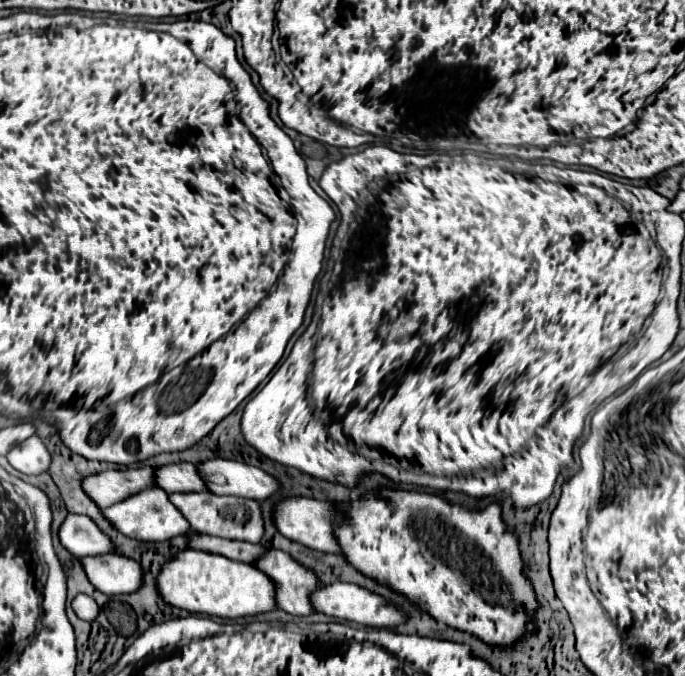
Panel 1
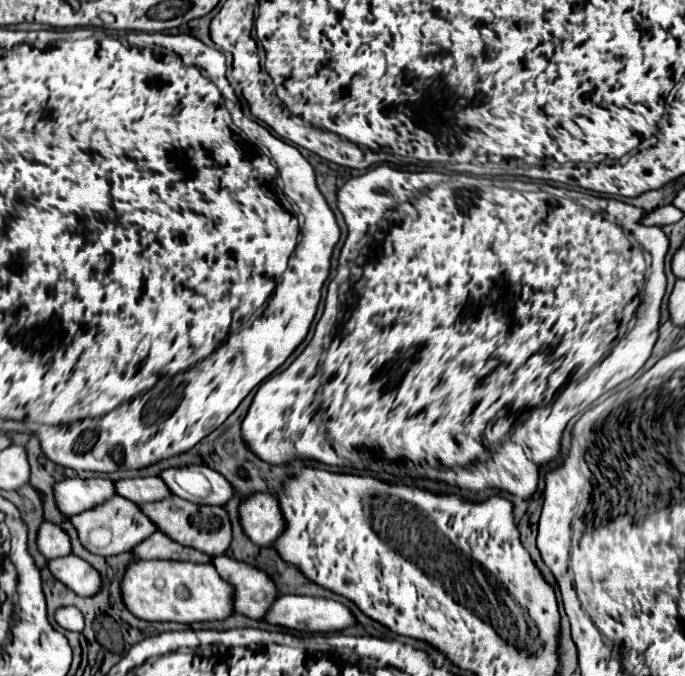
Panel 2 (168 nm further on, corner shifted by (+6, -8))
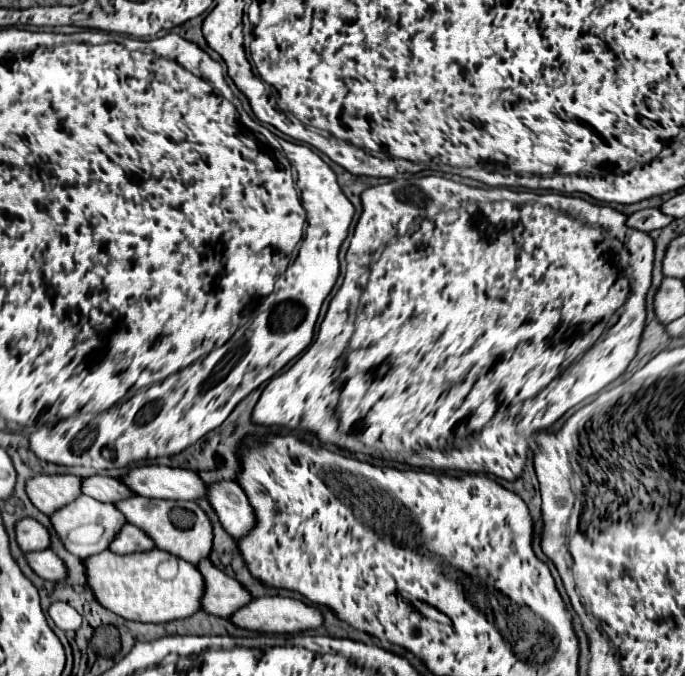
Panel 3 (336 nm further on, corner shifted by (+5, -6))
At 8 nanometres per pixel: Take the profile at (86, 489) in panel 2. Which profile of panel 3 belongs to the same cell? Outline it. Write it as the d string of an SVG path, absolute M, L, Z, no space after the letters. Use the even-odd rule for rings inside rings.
M35 476L31 480L27 480L27 494L31 498L31 502L43 512L43 514L53 514L57 512L61 506L67 506L69 502L73 502L79 494L81 494L81 476Z

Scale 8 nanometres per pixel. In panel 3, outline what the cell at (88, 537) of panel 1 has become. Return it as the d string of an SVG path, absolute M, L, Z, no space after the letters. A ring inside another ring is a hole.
M23 518L21 522L17 522L17 542L23 552L47 550L51 546L49 530L33 518Z

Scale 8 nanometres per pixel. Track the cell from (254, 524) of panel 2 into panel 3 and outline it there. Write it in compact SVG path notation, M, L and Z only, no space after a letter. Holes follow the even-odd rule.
M219 482L209 486L209 502L217 510L221 524L233 538L243 538L257 526L255 510L237 482Z

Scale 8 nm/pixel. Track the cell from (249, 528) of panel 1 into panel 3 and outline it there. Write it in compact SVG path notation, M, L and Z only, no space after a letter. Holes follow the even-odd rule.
M133 496L117 502L119 510L125 514L129 524L145 530L159 550L171 552L179 558L185 558L191 564L197 564L201 558L207 558L213 546L213 526L209 516L195 502L181 500L155 500L145 496Z

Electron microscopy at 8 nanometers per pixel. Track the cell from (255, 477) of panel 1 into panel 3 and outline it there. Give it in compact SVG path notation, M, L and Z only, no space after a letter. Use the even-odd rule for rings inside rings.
M169 466L133 468L121 478L135 494L165 500L199 500L207 496L207 484L195 470Z

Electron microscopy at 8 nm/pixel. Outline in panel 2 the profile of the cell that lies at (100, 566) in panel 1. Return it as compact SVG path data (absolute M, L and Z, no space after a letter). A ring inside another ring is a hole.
M62 556L56 560L48 560L48 568L56 580L66 584L80 596L94 596L100 586L100 574L78 556Z

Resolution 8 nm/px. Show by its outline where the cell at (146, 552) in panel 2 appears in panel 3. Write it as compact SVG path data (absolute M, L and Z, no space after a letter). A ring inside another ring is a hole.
M127 524L125 530L121 530L121 534L117 534L117 538L113 540L113 546L109 546L109 548L115 554L135 554L135 552L149 552L157 546L143 530L139 530L133 524Z

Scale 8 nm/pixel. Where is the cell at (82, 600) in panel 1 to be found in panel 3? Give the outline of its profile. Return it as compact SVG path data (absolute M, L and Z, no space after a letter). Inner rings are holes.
M65 602L51 604L49 616L55 622L55 626L61 628L61 630L65 630L65 632L81 628L81 614L75 608L71 608L69 604L65 604Z

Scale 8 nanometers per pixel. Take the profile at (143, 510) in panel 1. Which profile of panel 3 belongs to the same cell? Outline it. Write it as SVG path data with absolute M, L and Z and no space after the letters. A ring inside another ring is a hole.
M81 496L75 502L71 502L69 506L57 510L57 514L51 516L51 522L53 522L57 534L61 536L61 540L65 542L65 548L71 554L77 554L79 558L91 558L103 550L109 550L109 544L115 540L119 530L127 524L123 512L117 510L115 504L99 502L91 496Z

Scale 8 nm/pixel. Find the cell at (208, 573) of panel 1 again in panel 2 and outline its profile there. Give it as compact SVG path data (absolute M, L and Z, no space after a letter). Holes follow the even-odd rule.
M132 560L120 582L124 606L148 622L212 622L232 614L232 586L226 584L212 564L170 562L170 560Z

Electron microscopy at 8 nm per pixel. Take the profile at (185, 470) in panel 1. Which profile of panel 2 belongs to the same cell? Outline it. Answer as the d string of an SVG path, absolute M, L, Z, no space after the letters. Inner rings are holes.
M154 476L154 478L132 478L132 480L116 480L114 490L118 496L132 500L134 504L144 504L144 502L156 502L164 500L170 496L170 490L164 486L164 482Z

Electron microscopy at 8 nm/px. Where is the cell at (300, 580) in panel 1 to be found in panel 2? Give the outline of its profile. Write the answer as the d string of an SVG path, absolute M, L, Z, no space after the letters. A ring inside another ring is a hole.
M216 556L212 558L212 564L220 578L232 584L236 592L232 604L234 612L260 620L270 608L272 600L278 598L274 582L262 570L228 556Z

